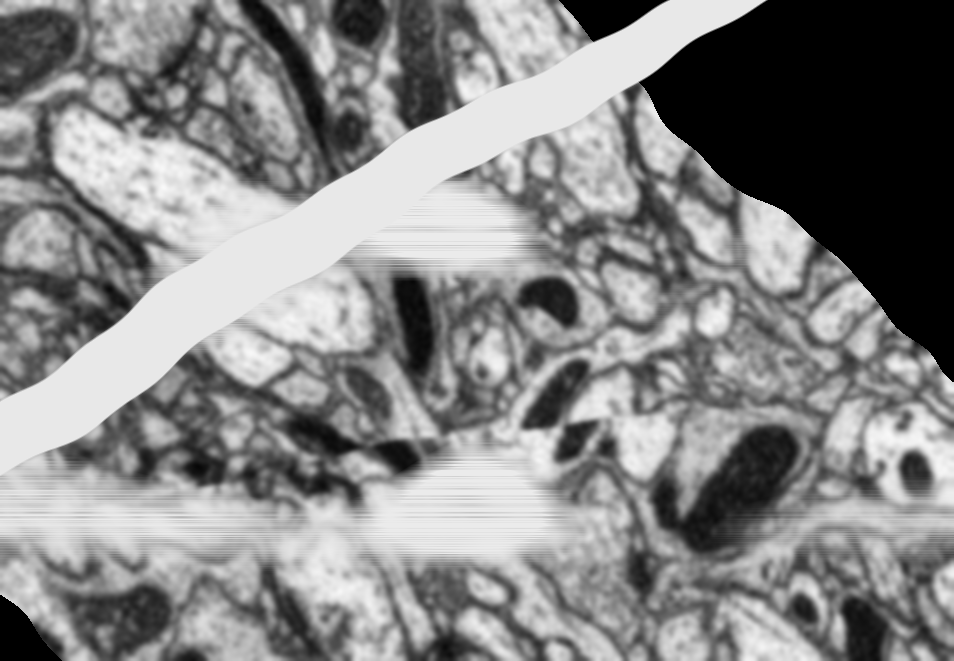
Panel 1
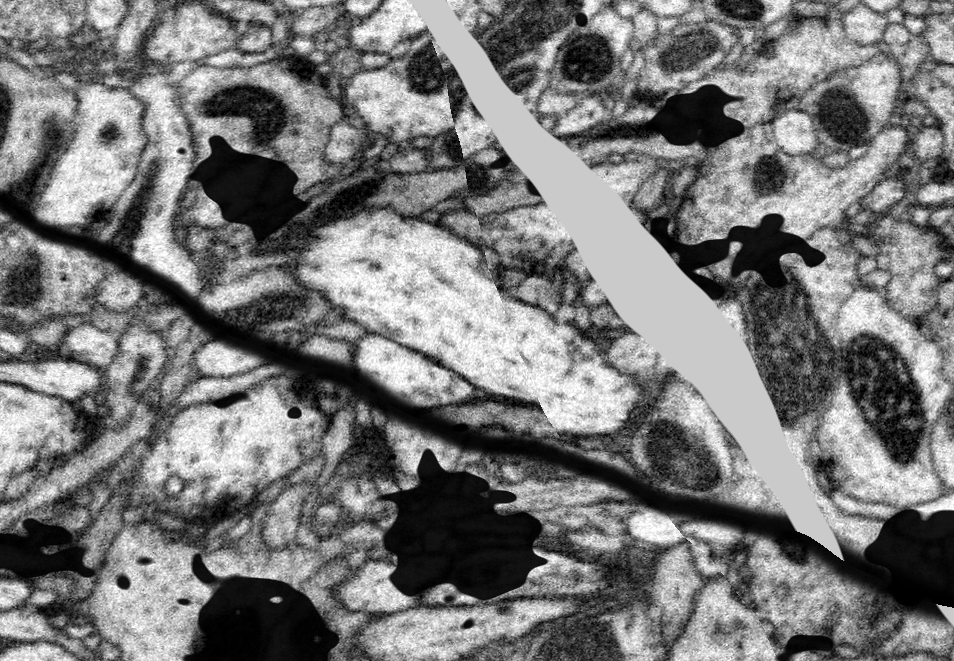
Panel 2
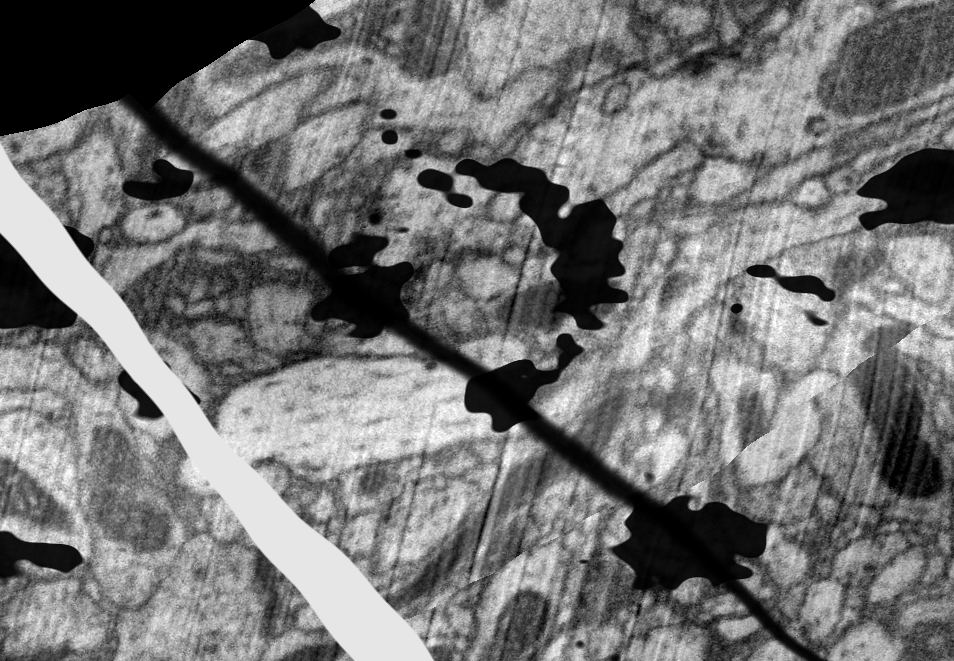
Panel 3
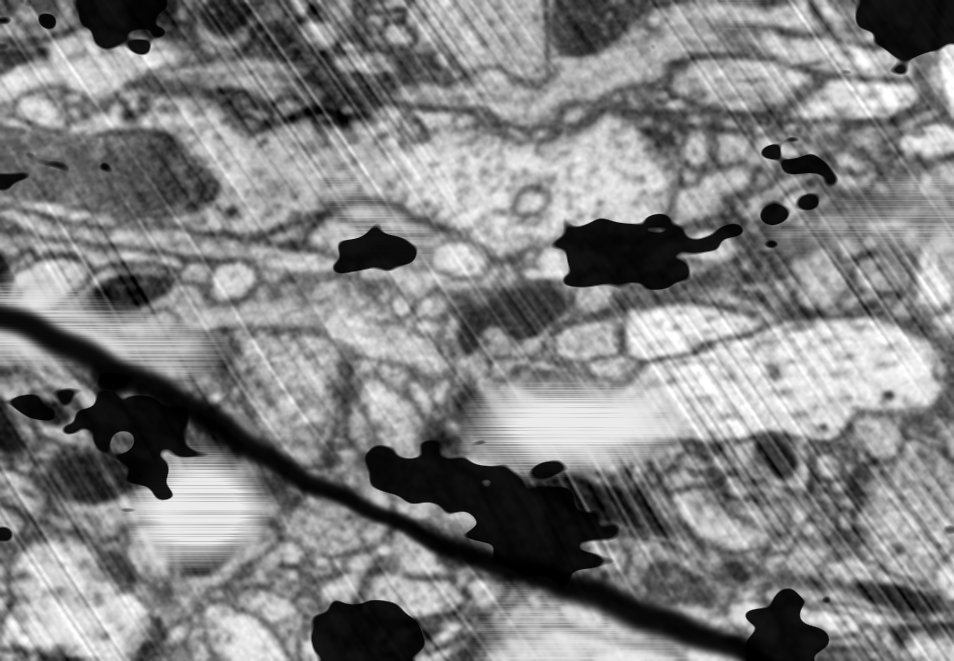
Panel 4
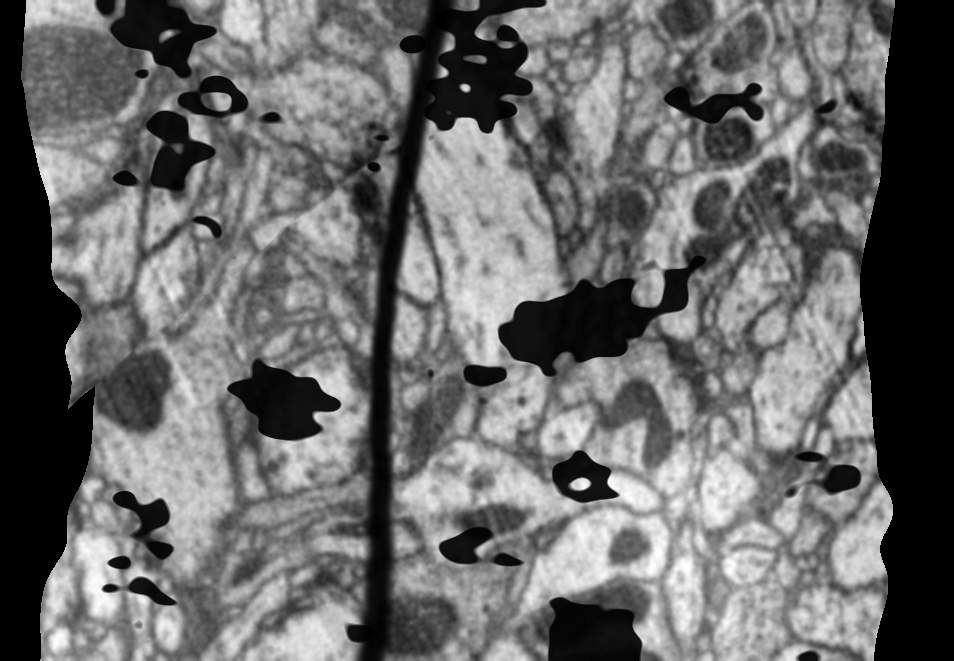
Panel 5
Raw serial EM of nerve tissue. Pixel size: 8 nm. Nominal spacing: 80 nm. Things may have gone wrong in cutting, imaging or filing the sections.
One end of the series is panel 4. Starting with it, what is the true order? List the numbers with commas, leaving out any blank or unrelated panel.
4, 3, 1, 2, 5

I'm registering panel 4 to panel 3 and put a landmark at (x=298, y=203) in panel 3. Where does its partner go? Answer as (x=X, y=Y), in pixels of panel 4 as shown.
(x=717, y=124)

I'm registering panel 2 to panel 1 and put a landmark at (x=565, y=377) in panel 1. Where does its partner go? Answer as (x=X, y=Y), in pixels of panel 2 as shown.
(x=159, y=159)

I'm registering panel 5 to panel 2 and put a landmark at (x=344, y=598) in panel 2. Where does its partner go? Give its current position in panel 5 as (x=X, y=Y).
(x=148, y=303)

